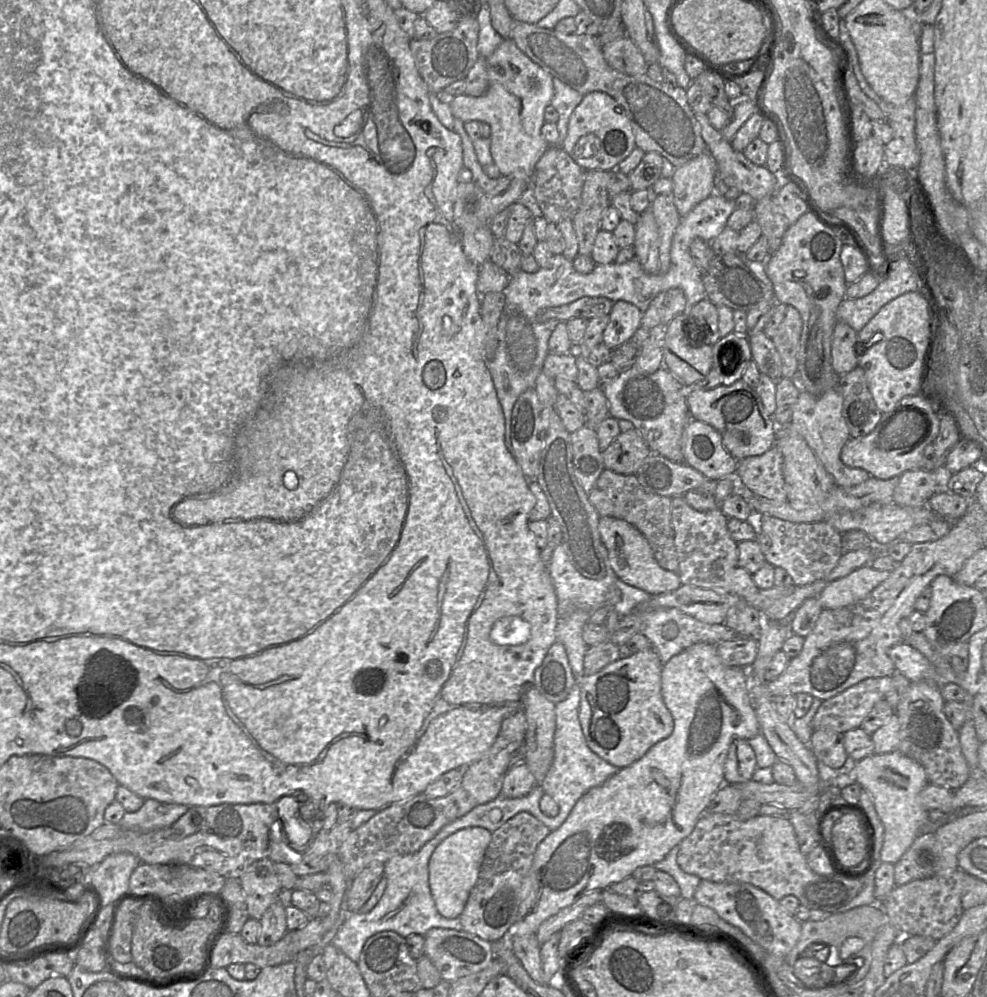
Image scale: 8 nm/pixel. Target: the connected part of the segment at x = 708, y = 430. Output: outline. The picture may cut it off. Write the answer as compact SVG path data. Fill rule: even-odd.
M688 422L682 435L684 462L710 481L735 478L738 460L725 449L721 434L713 431L717 430L704 422Z

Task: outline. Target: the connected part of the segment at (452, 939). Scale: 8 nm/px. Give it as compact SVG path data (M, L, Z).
M431 928L424 938L424 955L437 968L442 980L450 981L474 974L494 961L491 942L463 930Z

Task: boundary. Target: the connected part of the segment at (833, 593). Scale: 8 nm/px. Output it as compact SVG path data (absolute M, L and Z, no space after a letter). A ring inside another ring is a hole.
M871 565L863 566L846 577L828 584L818 595L823 609L838 609L866 598L885 581L891 571L879 571Z

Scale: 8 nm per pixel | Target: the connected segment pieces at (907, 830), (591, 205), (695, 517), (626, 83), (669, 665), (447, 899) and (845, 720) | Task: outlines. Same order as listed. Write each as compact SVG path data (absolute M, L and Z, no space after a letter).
M900 751L866 756L851 763L849 775L862 789L867 790L884 826L881 861L895 864L921 834L928 816L918 800L920 791L929 783L924 768Z
M584 170L581 202L572 219L580 255L591 256L596 235L601 230L601 218L610 205L608 186L612 174L613 171Z
M684 496L672 499L671 522L680 566L679 576L685 585L749 597L759 589L752 574L740 563L737 542L727 528L728 519L720 507L699 512L686 502Z
M513 20L510 39L534 63L582 95L602 91L612 96L625 110L635 136L635 145L646 152L657 152L675 168L703 152L709 152L701 128L688 103L686 89L676 84L657 82L647 73L627 75L606 62L602 47L584 32L564 34L555 29Z
M704 642L693 644L680 654L673 656L663 665L662 696L674 718L674 730L672 734L657 742L639 760L627 767L620 768L619 771L610 777L603 785L594 787L585 793L577 801L566 821L558 829L551 831L538 845L532 866L523 880L517 919L508 929L508 935L510 937L536 933L539 926L546 919L558 913L561 909L573 904L580 897L594 890L608 889L613 883L623 881L631 876L639 867L654 865L656 862L661 861L673 847L679 845L684 838L691 834L698 819L708 810L714 795L725 783L724 764L732 742L736 739L749 740L761 733L751 697L751 684L752 680L747 669L737 666L726 666L722 663L717 652L716 644Z
M468 827L445 838L430 856L429 886L438 912L445 918L460 916L472 888L475 886L492 832L483 827Z
M892 677L865 679L823 701L811 722L812 730L830 729L846 733L859 728L875 704L893 690Z

